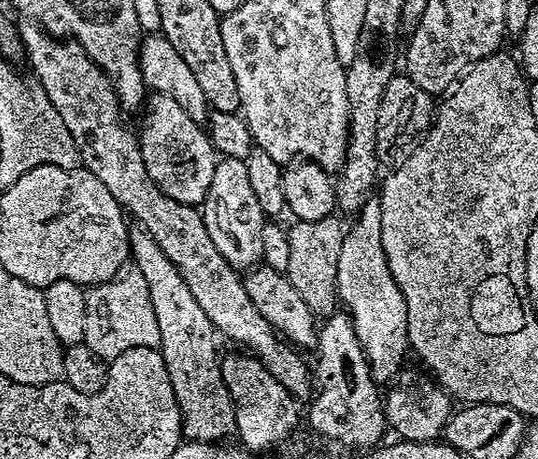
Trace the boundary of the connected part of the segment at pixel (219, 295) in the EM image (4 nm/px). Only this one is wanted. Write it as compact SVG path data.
M27 23L24 26L24 29L18 30L18 34L22 48L25 50L25 57L27 53L27 59L35 71L36 79L39 80L36 81L38 88L42 89L44 95L49 99L49 103L53 103L53 107L57 111L57 115L61 115L65 127L69 127L69 135L73 135L75 145L79 148L82 168L97 175L97 179L101 179L101 183L105 183L105 187L109 187L109 191L113 191L113 195L120 201L120 204L130 214L135 213L136 219L144 225L140 226L145 230L147 236L155 240L157 247L161 247L161 251L165 251L165 255L169 255L169 259L177 267L177 271L181 271L181 279L185 279L189 291L193 294L193 299L197 299L197 303L201 303L201 311L205 311L205 315L209 315L215 330L224 338L226 338L225 336L232 337L233 340L248 345L252 349L250 352L268 369L269 374L273 375L273 378L277 379L277 382L281 383L282 387L285 387L285 390L296 399L303 399L307 396L310 398L313 393L313 377L309 372L309 365L303 362L303 357L299 354L302 352L298 348L292 347L286 340L280 339L269 323L269 319L265 319L265 315L261 315L261 311L257 311L257 307L253 307L253 299L249 299L249 291L245 291L243 286L244 278L227 262L225 255L221 255L221 251L217 251L213 239L209 239L209 231L205 231L202 212L194 205L182 205L177 203L177 199L169 199L169 195L161 192L153 183L153 179L149 179L149 171L145 171L145 163L141 159L141 147L136 130L134 128L125 129L118 122L121 106L119 98L115 96L111 80L78 45L56 39L44 33L42 28L34 23Z

